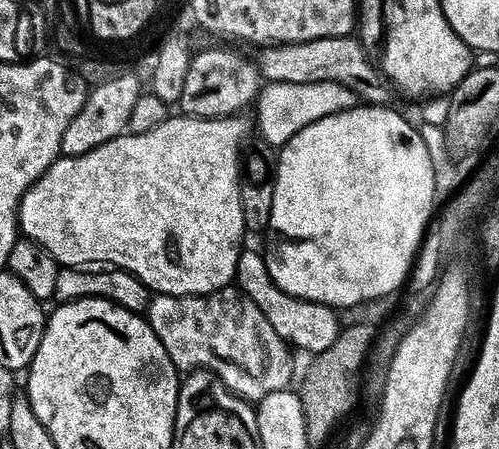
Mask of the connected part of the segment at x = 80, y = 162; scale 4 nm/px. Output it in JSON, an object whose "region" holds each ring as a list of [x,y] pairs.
{"region":[[[244,116],[179,117],[169,117],[167,122],[154,128],[154,132],[125,133],[89,154],[60,157],[20,202],[18,221],[23,237],[50,252],[61,267],[104,262],[100,264],[134,275],[157,295],[198,297],[217,294],[236,282],[247,301],[260,309],[280,339],[312,356],[322,354],[340,336],[342,323],[337,318],[337,311],[331,306],[302,301],[282,292],[273,282],[269,261],[260,253],[248,250],[240,256],[240,245],[246,238],[240,157],[252,130],[254,134],[253,123],[248,123]]]}

